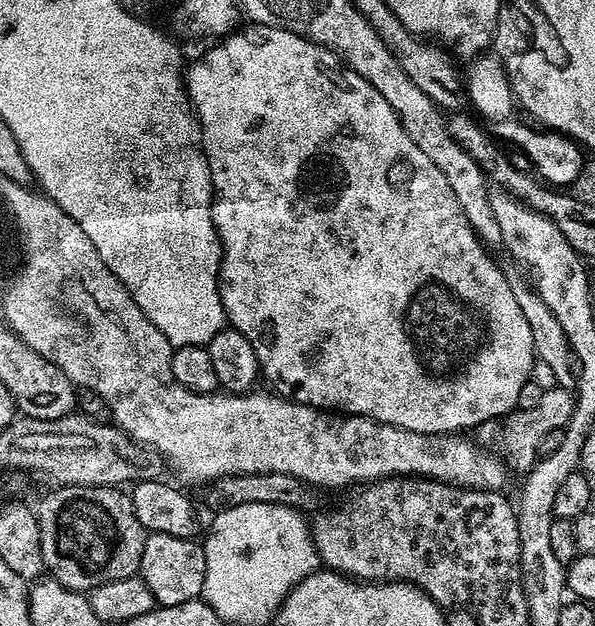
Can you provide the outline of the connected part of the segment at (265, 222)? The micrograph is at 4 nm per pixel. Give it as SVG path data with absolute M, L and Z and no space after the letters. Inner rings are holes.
M246 23L243 29L241 27L235 28L233 32L223 36L219 41L222 42L219 45L212 46L199 61L194 61L191 65L189 62L184 73L184 80L190 103L194 107L194 112L198 114L198 123L202 131L202 151L206 154L206 162L210 168L210 188L212 190L210 214L214 220L214 229L218 232L218 242L222 244L222 264L218 267L218 294L226 312L227 322L233 328L239 329L248 339L248 343L252 343L252 347L258 356L258 368L261 376L263 378L267 377L278 388L275 390L281 396L297 401L299 405L308 405L311 409L319 411L337 411L342 415L370 417L374 421L379 421L381 425L395 425L398 429L407 429L423 435L454 435L457 434L454 433L457 429L474 431L483 421L497 421L505 417L507 413L512 413L519 408L520 391L524 387L524 383L531 380L536 360L532 331L528 328L528 319L524 319L524 311L520 311L520 303L516 303L516 295L512 295L512 287L507 274L505 272L502 274L498 270L497 263L486 254L487 246L483 244L478 234L474 232L474 228L468 223L456 195L452 195L452 187L448 187L448 179L444 179L440 167L436 167L436 163L432 163L432 159L428 159L428 155L424 155L424 151L420 151L420 147L416 147L416 143L412 143L412 139L408 139L408 131L404 131L400 119L392 111L392 107L388 107L388 99L384 99L384 95L380 95L380 91L376 91L376 87L372 87L372 83L368 83L368 79L356 75L356 71L352 71L349 67L343 67L341 64L338 64L339 66L334 65L336 54L333 49L327 49L325 45L318 45L317 42L310 41L309 38L301 37L300 34L287 29L272 27L271 25ZM402 275L410 275L410 279L424 279L425 281L418 282L418 286L411 290L410 297L407 298L406 305L403 306L402 314L399 314L399 324L394 323L390 327L390 323L386 321L388 331L386 333L382 333L382 331L374 333L374 329L372 329L374 327L372 325L374 323L372 279L402 279ZM435 281L454 289L454 293L434 293ZM462 301L467 301L482 316L482 321L462 321Z

